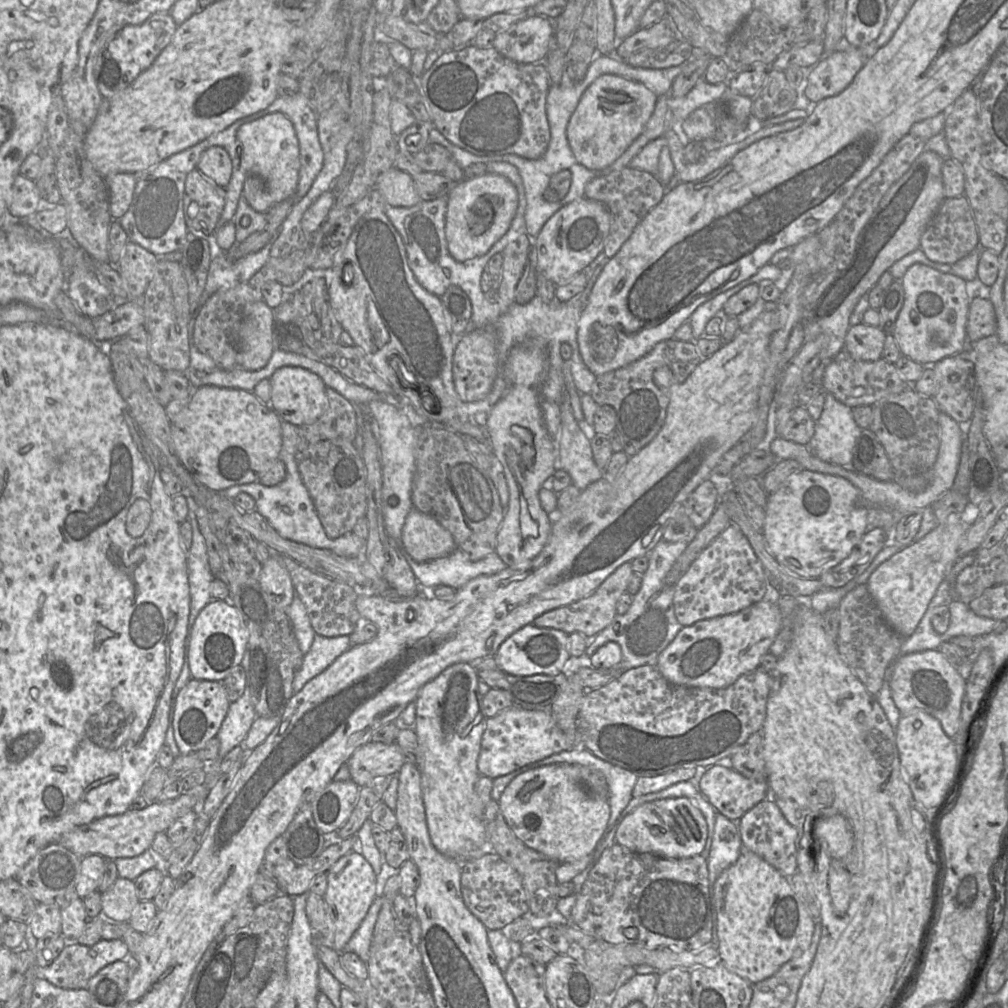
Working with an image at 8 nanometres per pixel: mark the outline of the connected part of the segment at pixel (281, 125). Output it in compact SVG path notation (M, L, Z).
M273 112L242 125L237 131L241 145L242 160L249 174L260 176L267 185L269 204L284 201L296 193L300 149L295 128L290 119L281 112Z

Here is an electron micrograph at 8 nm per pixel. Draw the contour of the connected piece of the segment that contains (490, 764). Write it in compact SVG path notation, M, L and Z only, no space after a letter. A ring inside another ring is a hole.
M511 705L497 715L487 718L477 762L478 772L481 776L494 779L576 746L578 718L576 735L568 737L556 724L550 709L529 710Z

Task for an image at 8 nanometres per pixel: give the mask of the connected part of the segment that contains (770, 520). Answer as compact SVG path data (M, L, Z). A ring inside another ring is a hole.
M810 470L790 475L778 490L769 493L763 535L776 560L804 578L818 578L845 559L868 530L867 507L860 491L847 479Z

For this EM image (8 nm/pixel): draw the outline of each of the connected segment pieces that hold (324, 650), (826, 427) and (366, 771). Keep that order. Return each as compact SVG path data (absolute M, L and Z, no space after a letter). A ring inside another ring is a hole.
M316 634L310 650L304 655L300 668L295 672L293 692L299 692L307 682L326 670L350 646L350 635L324 637Z
M827 393L808 448L825 462L849 464L852 463L860 431L861 428L854 421L852 408Z
M369 741L360 746L347 761L351 780L360 788L376 778L395 776L406 762L396 743Z

